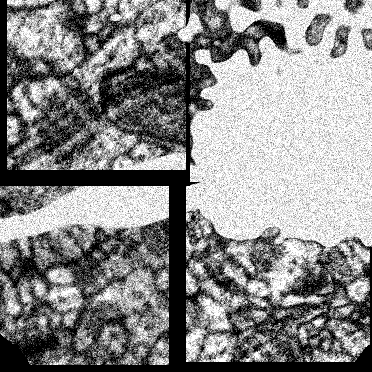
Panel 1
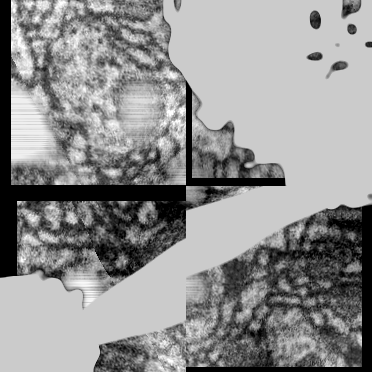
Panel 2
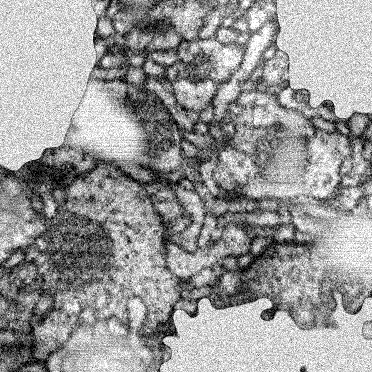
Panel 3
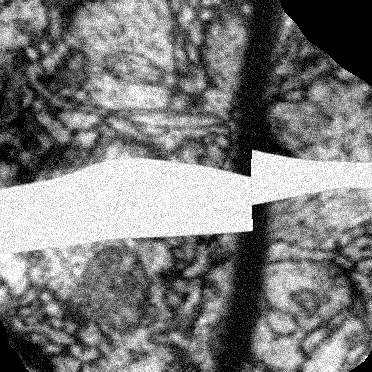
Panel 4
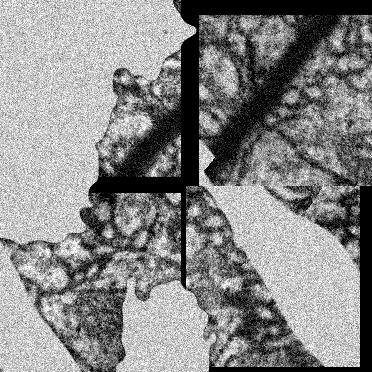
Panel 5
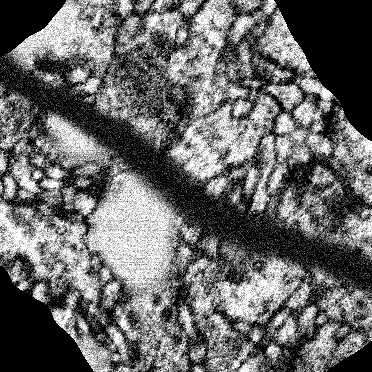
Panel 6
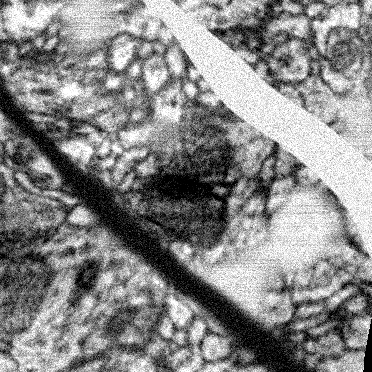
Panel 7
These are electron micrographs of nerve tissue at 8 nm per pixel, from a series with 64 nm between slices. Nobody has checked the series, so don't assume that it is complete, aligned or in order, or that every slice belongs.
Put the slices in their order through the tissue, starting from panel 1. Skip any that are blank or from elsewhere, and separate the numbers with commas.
1, 7, 6, 3, 2, 5, 4

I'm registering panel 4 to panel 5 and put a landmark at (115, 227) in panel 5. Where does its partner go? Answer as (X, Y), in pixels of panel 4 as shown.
(168, 364)

